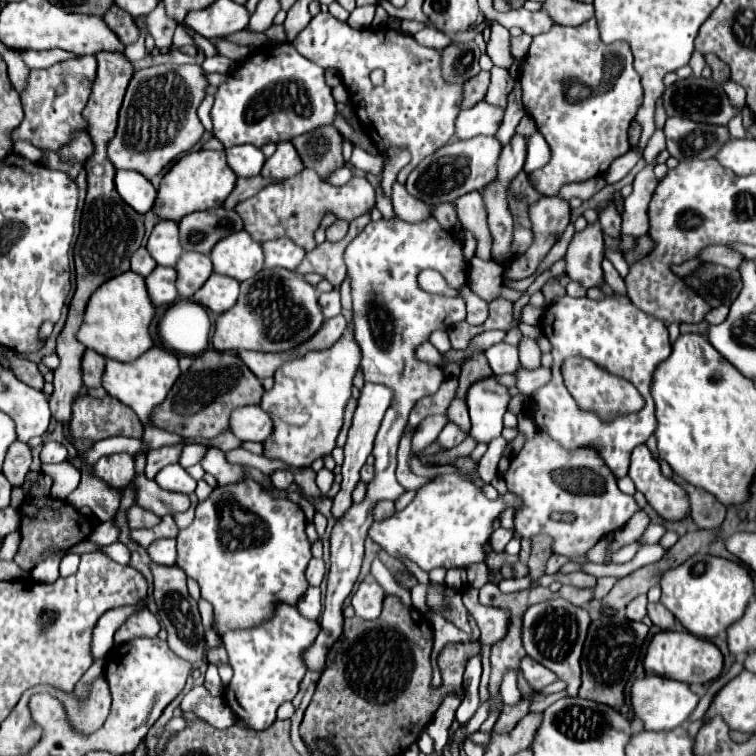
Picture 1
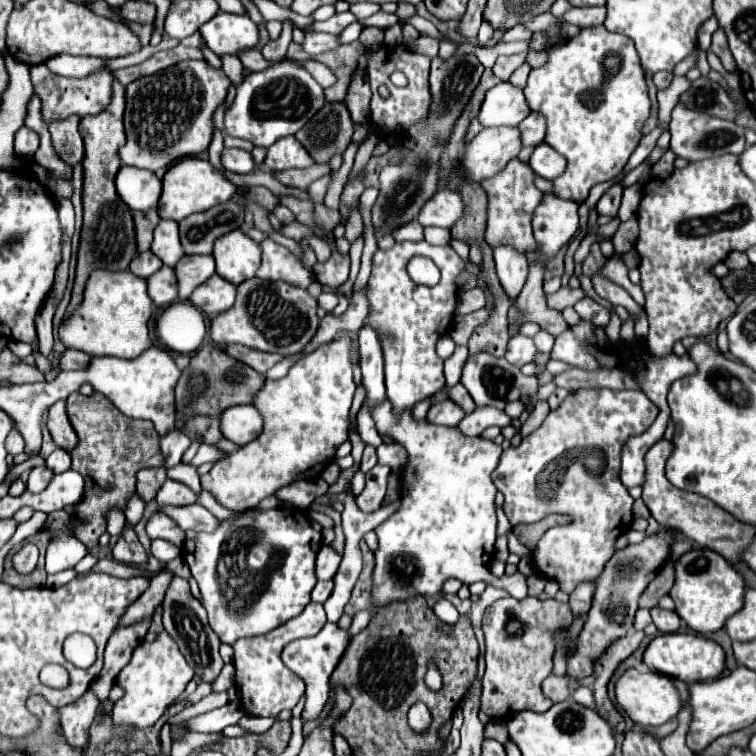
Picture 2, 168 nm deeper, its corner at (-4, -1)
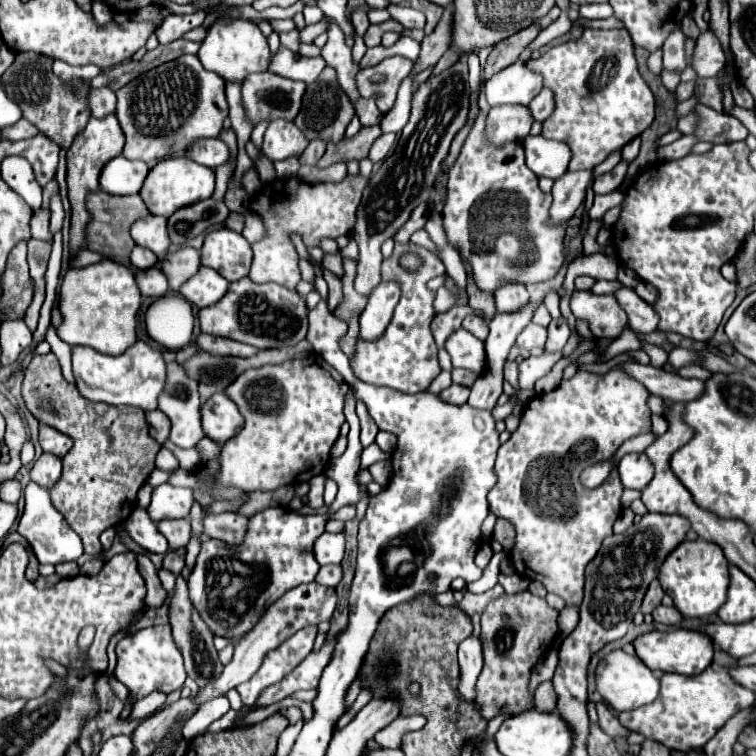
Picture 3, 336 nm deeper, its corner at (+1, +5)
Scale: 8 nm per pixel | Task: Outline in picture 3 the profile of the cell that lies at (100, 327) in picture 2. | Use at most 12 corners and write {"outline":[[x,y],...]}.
{"outline":[[70,269],[58,337],[106,355],[136,343],[134,273]]}

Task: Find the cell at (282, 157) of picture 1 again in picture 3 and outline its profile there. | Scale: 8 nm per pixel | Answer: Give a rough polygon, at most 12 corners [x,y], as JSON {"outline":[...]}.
{"outline":[[292,121],[270,123],[262,153],[282,161],[308,147]]}

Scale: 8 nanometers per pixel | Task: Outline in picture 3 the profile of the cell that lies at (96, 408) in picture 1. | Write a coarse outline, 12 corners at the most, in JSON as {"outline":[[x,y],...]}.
{"outline":[[34,355],[22,397],[74,441],[50,499],[98,555],[160,445],[144,411],[92,403]]}

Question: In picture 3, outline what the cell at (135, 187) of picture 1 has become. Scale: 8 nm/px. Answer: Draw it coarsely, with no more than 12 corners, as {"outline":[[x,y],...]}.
{"outline":[[122,155],[100,173],[100,189],[134,195],[148,175],[144,161]]}

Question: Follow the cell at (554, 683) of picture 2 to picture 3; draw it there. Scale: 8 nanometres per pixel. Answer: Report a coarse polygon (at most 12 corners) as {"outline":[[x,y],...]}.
{"outline":[[542,683],[534,695],[536,711],[554,711],[552,683]]}

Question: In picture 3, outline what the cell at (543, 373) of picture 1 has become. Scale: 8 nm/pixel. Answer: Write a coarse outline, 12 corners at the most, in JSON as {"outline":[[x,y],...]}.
{"outline":[[624,363],[626,373],[666,401],[692,401],[704,381],[662,367]]}

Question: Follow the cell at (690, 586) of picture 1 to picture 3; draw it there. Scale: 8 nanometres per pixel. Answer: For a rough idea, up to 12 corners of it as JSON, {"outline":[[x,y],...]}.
{"outline":[[680,543],[658,575],[684,617],[704,619],[728,591],[716,543]]}

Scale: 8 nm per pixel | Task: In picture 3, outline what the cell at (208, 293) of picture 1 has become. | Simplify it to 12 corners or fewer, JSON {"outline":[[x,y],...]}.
{"outline":[[208,267],[184,287],[180,295],[198,309],[214,305],[228,281]]}

